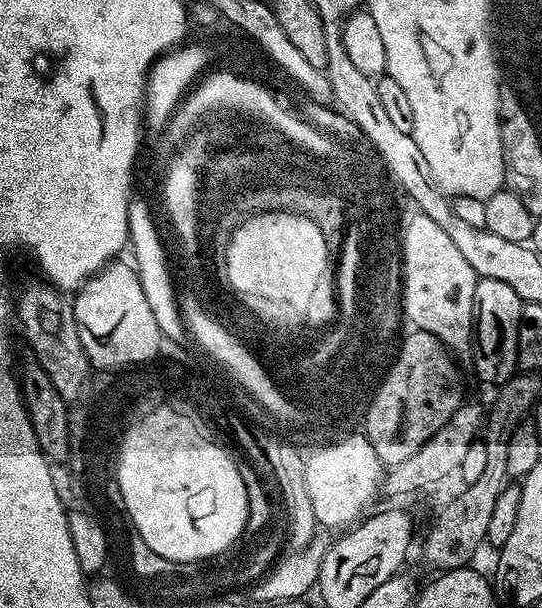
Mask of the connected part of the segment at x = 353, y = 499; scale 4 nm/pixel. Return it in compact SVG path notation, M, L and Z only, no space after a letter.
M359 431L315 448L306 454L305 488L309 490L309 503L313 503L316 522L320 526L354 526L372 508L375 496L380 496L385 476L383 462L377 459L377 451L373 451L369 439Z

